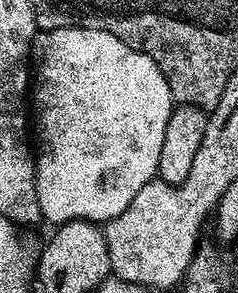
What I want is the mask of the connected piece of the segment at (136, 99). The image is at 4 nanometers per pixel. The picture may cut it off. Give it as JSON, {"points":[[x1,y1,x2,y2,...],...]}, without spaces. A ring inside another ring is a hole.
{"points":[[63,26,61,28,52,28,42,30,35,35,32,45,32,60,36,65,36,71,32,76,32,120,38,123,38,144,36,140,36,167,38,169,38,177,36,178,36,194,40,202,40,210,42,211,42,220,48,222,51,220,51,225,57,226,67,224,70,220,88,220,91,222,105,222,116,218,128,206,128,202,132,202,132,198,136,198,136,194,140,194,140,190,144,190,144,186,150,183,158,175,158,163,160,162,160,146,164,146,164,130,168,130,168,118,173,114,176,107,176,101,170,94,170,87,164,78,164,74,156,66,156,62,152,62,152,58,148,58,148,54,143,52,135,52,132,46,128,46,124,42,120,42,120,38,116,38,116,34,108,34,99,28,84,28,81,26]]}

